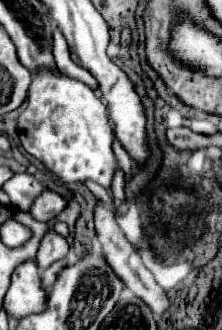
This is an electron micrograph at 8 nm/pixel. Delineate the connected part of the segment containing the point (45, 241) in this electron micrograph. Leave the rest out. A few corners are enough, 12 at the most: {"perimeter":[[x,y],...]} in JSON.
{"perimeter":[[48,229],[36,255],[40,269],[68,253],[68,241]]}

